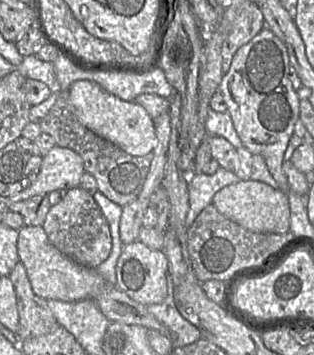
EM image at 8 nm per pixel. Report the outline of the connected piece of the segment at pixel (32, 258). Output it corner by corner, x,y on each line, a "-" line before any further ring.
24,226
18,231
17,250
25,266
33,291
45,300
74,302
94,300
110,322
121,322
154,329
169,337
169,331
148,311
147,306
131,299
108,283
96,269
76,263
60,252
48,239
42,226

